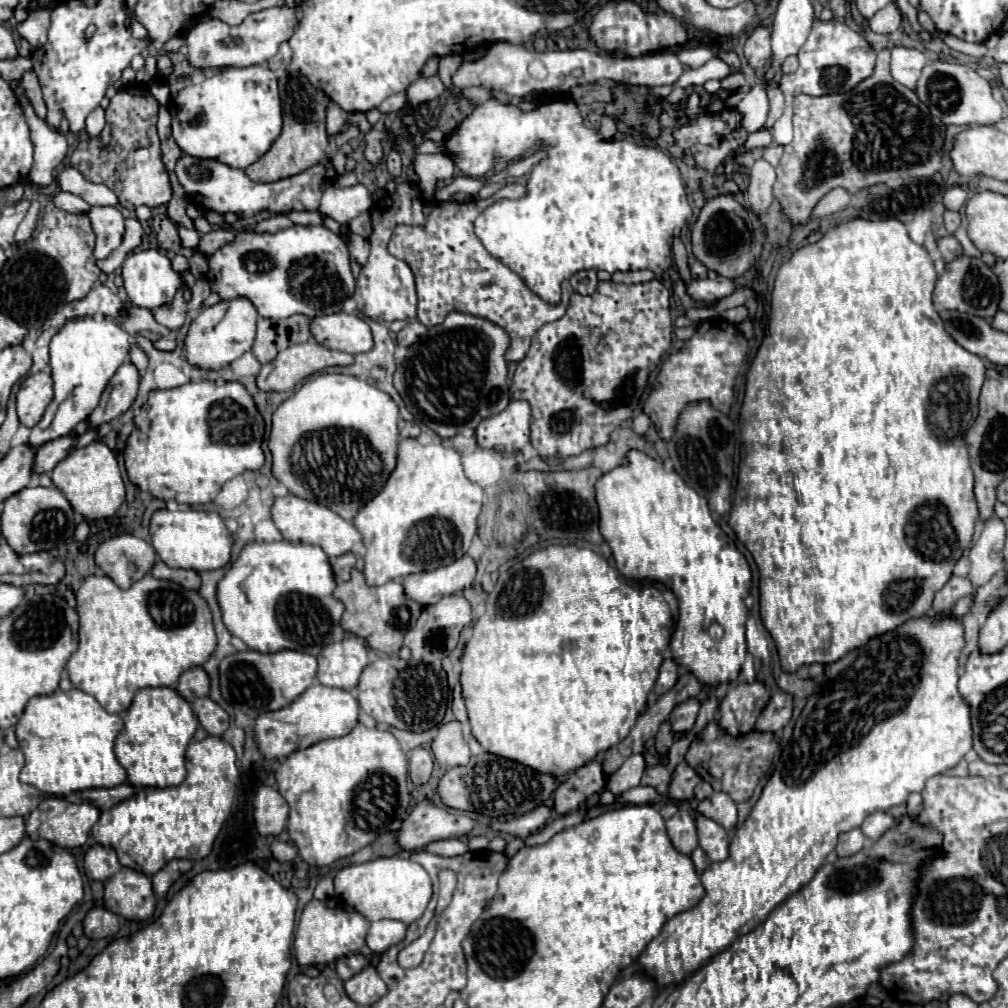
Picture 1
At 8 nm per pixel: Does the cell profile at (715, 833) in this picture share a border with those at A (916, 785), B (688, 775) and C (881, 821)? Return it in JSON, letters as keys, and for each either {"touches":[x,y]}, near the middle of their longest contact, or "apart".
{"A":{"touches":[728,852]},"B":"apart","C":"apart"}

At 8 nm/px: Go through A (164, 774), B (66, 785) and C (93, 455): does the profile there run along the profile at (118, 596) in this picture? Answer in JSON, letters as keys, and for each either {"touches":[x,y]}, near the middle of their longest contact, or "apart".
{"A":{"touches":[140,689]},"B":{"touches":[100,703]},"C":"apart"}

